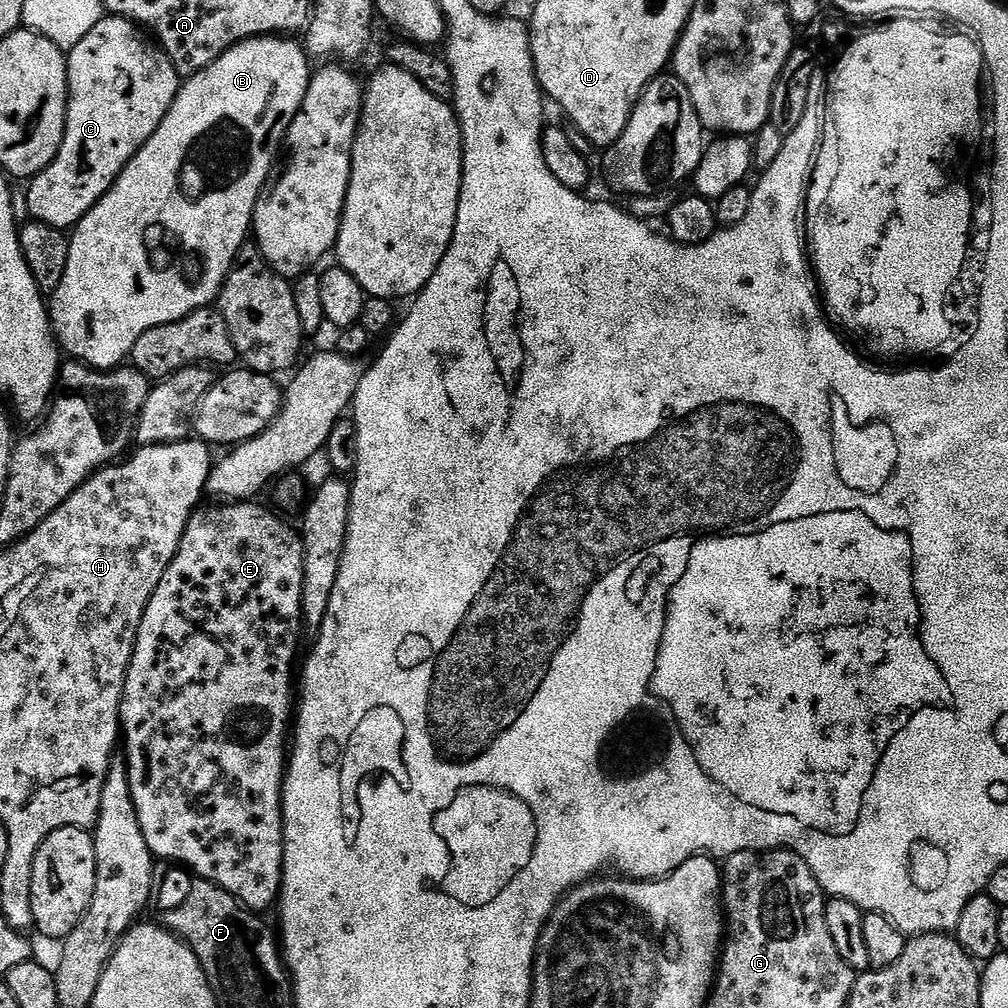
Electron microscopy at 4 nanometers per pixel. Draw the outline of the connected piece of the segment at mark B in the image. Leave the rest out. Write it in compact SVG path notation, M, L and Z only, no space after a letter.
M280 34L253 36L252 39L242 40L230 50L226 50L222 58L218 58L213 64L206 66L198 74L187 77L181 83L180 92L170 106L166 118L162 118L158 130L154 130L154 134L142 146L142 150L138 150L136 157L124 167L123 174L116 179L112 188L81 218L71 233L70 262L66 262L66 274L62 274L58 290L50 296L52 335L56 337L57 345L67 355L68 352L72 355L69 357L87 364L89 368L111 370L121 367L131 357L138 338L142 338L146 330L178 322L200 308L209 307L219 297L240 249L249 243L256 204L260 201L260 193L265 191L273 175L272 163L276 160L276 151L285 143L288 128L302 106L302 98L306 98L308 82L314 75L313 69L308 69L308 63L310 57L305 45L301 41L299 44L296 38L285 38Z

